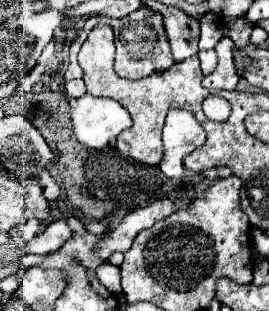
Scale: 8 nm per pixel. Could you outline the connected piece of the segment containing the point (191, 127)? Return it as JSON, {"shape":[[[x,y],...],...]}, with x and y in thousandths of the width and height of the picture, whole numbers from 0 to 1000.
{"shape":[[[636,347],[606,412],[613,508],[591,540],[628,572],[680,579],[688,566],[680,508],[755,463],[762,463],[762,418],[747,412],[747,399],[732,399],[732,379],[673,347]]]}

